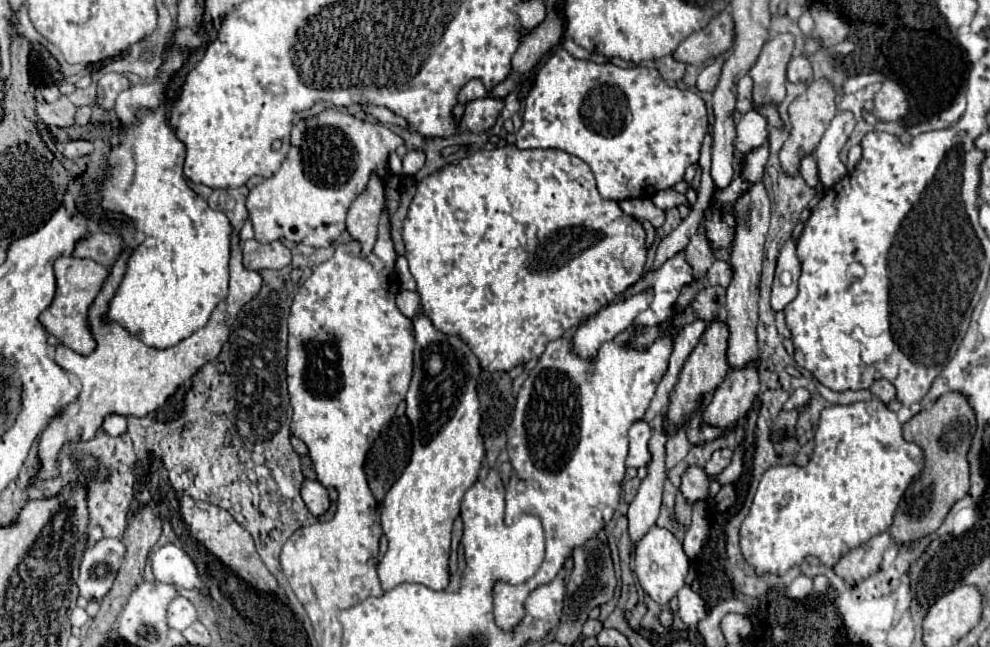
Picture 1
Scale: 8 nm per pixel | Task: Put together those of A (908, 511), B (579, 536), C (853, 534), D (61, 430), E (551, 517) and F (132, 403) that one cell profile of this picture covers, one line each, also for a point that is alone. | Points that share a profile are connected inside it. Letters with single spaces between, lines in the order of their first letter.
A
B E
C
D F

